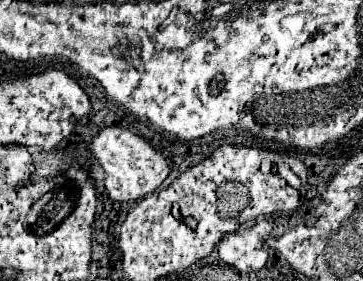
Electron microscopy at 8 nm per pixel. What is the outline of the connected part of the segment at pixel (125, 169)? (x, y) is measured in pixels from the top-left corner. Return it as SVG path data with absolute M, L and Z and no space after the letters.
M104 127L98 133L98 137L92 139L90 147L92 147L94 157L98 159L98 163L102 165L106 173L104 185L106 185L108 197L114 201L134 201L138 197L144 197L156 191L170 173L170 165L166 163L166 159L150 143L146 143L140 135L128 129Z

